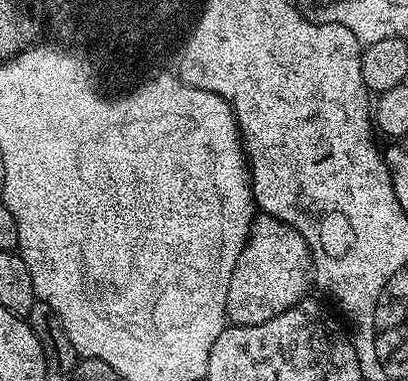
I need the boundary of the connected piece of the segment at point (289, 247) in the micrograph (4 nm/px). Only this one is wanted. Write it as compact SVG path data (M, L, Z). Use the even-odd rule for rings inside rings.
M259 212L250 224L250 234L246 236L244 247L240 251L240 259L236 259L236 267L232 267L232 279L228 283L226 296L226 316L231 325L263 325L268 319L276 319L284 311L307 296L312 289L314 261L310 258L308 243L304 243L304 235L296 231L288 223L276 219L272 215Z

